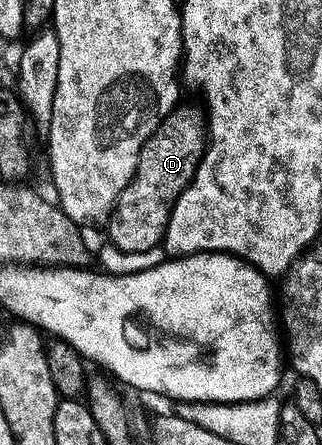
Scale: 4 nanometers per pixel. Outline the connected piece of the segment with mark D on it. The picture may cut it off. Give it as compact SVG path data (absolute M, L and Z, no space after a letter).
M184 108L174 110L153 133L151 140L147 140L139 156L139 168L107 222L109 238L115 249L125 253L122 255L150 255L156 246L158 249L162 245L163 238L160 233L149 234L149 222L157 232L163 232L169 227L173 206L195 180L206 145L206 119L202 115L200 118L195 111Z

